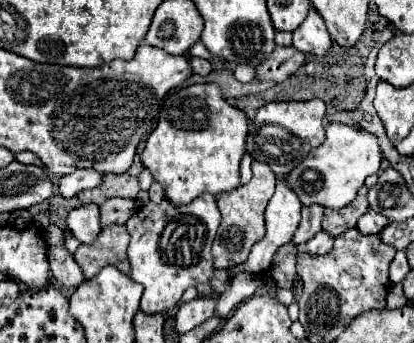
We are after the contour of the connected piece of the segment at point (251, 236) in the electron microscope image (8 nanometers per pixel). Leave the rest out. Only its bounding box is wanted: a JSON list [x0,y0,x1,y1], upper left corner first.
[213,160,277,268]

